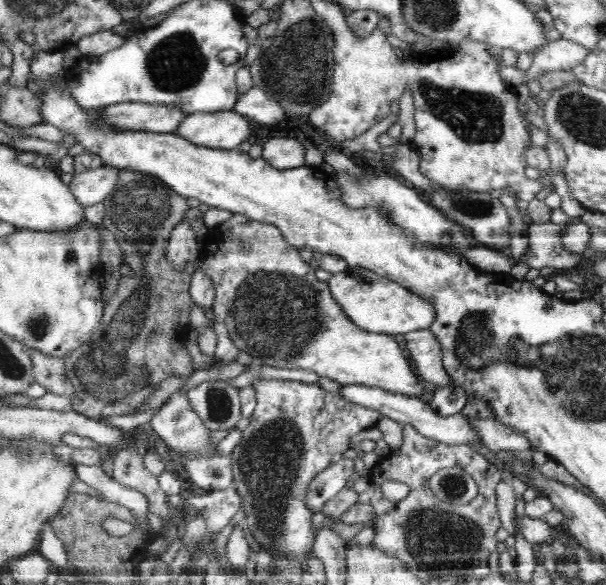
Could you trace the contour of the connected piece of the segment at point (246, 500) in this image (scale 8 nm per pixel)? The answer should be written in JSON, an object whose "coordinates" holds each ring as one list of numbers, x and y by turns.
{"coordinates":[[259,379,253,383,257,387,257,405,251,423,242,431,241,441,230,455,233,486,243,498,246,525,251,536,265,547,273,547,286,559,307,560,313,553,314,537,311,524,312,511,305,503,307,488,314,477,331,465,335,453,342,454,348,449,353,435,364,429,373,428,384,416,373,408,362,407,347,401,337,392,323,390,318,383,307,384,299,381,275,381]]}

